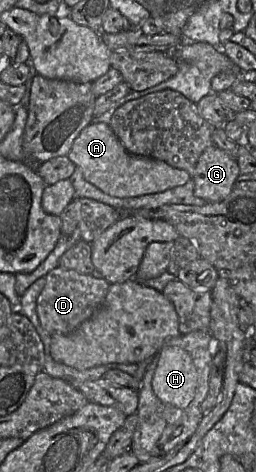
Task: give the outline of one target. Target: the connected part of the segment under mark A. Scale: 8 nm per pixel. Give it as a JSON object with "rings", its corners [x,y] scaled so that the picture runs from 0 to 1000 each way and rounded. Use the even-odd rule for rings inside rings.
{"rings":[[[406,258],[340,265],[289,297],[262,328],[316,358],[328,377],[406,409],[484,419],[637,407],[719,392],[746,371],[715,358],[582,333],[508,324],[457,292],[426,263]]]}

